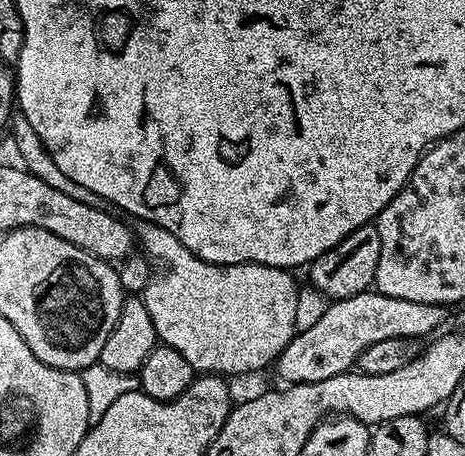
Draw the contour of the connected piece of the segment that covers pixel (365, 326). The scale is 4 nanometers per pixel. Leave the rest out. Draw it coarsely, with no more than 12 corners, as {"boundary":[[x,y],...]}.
{"boundary":[[336,298],[277,359],[287,384],[346,374],[371,344],[426,339],[446,306]]}

